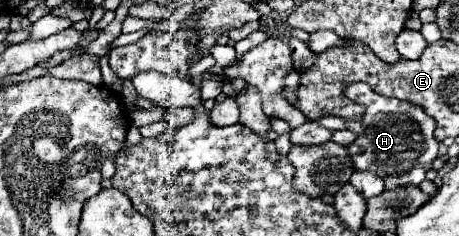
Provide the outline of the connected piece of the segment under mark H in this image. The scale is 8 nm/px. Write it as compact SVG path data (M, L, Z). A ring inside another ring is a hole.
M351 83L349 87L345 87L345 93L353 103L365 109L365 113L359 119L365 131L357 135L353 143L347 145L351 161L355 163L355 171L371 171L379 175L385 183L385 191L403 185L419 187L419 183L425 179L425 173L431 169L433 159L439 155L437 153L439 141L433 135L435 119L431 119L421 107L415 107L413 103L383 97L371 91L367 83ZM393 117L403 117L403 119L393 119Z

